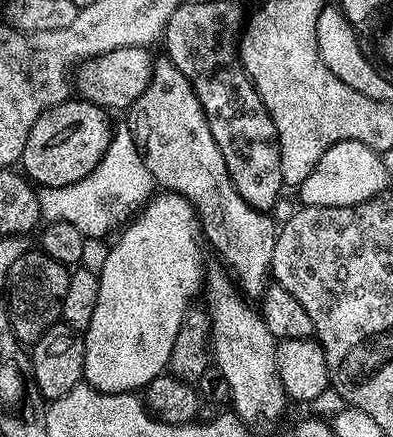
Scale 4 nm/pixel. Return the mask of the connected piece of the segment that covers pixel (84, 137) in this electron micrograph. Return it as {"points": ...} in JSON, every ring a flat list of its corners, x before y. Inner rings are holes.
{"points":[[81,98,54,104,47,112,40,114,40,118,36,118,28,134,28,142,24,142,21,171,35,185,46,190,80,182,85,176,92,174,92,170,108,150,112,135,110,116,107,109]]}

